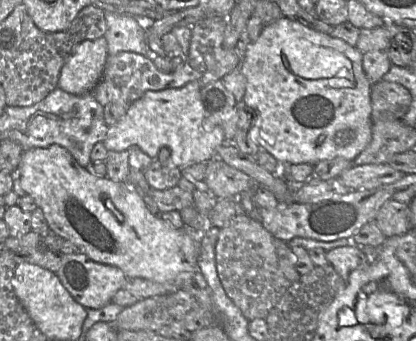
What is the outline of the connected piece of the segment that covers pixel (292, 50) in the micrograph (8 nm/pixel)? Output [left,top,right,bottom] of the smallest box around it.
[239,16,373,165]

